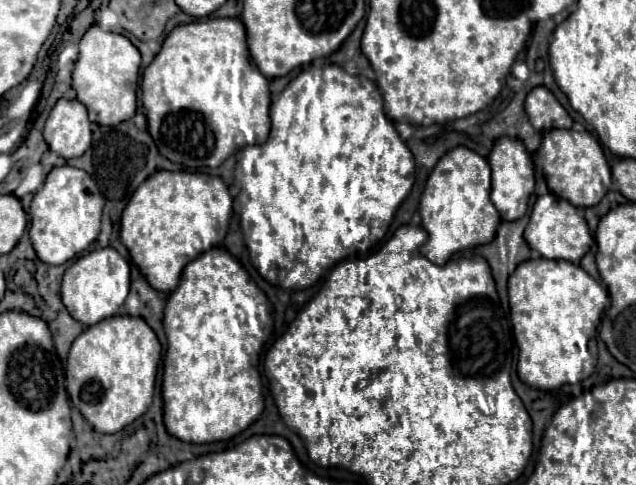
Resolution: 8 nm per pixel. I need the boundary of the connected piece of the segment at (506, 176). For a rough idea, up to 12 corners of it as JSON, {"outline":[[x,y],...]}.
{"outline":[[519,139],[489,155],[491,201],[503,221],[527,213],[535,171]]}

